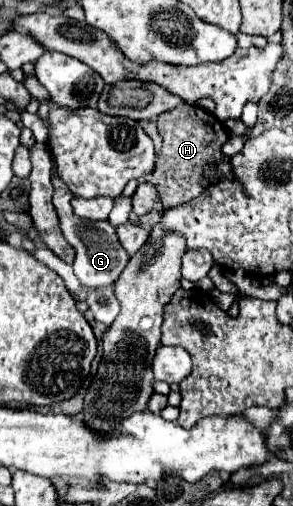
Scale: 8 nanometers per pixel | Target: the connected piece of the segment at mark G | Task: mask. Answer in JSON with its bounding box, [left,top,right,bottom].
[53,173,129,287]

